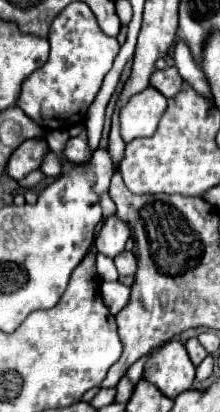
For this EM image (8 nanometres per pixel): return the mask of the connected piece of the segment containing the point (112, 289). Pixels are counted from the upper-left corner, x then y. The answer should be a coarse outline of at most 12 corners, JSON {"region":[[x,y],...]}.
{"region":[[102,282],[102,300],[112,314],[128,304],[130,288]]}

